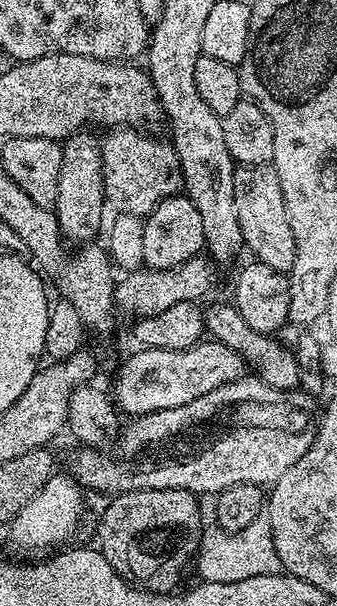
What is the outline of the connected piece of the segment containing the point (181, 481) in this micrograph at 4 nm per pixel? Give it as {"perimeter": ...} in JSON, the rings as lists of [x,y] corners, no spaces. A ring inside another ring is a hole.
{"perimeter":[[[242,377],[233,383],[219,385],[219,389],[211,389],[211,393],[203,393],[203,397],[195,397],[195,401],[187,401],[187,405],[179,405],[177,409],[159,409],[155,413],[136,416],[130,422],[133,424],[126,431],[124,428],[108,449],[87,446],[77,449],[81,451],[74,453],[67,471],[86,492],[124,493],[178,487],[181,491],[192,491],[198,497],[213,497],[240,483],[272,485],[313,444],[314,416],[312,419],[297,404],[297,397],[292,391],[280,391],[256,377]]]}

